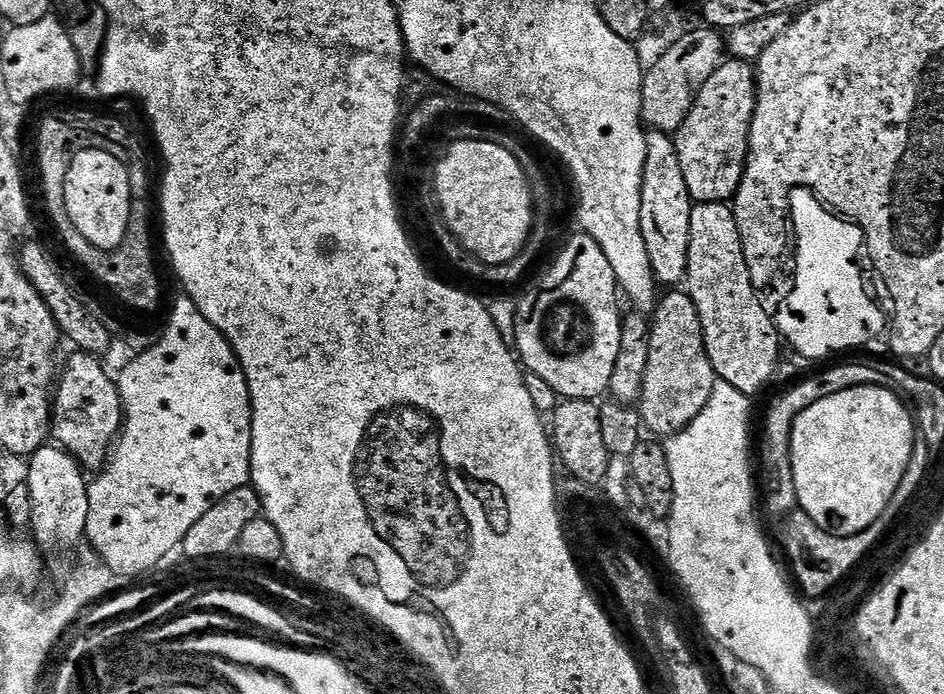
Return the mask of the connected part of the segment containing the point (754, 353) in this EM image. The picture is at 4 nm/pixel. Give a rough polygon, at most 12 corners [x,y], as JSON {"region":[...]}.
{"region":[[693,203],[686,291],[717,377],[755,397],[782,337],[727,203]]}

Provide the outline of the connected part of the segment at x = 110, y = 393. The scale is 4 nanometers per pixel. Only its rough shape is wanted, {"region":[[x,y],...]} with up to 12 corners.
{"region":[[73,351],[54,388],[51,439],[103,469],[124,426],[115,379]]}

